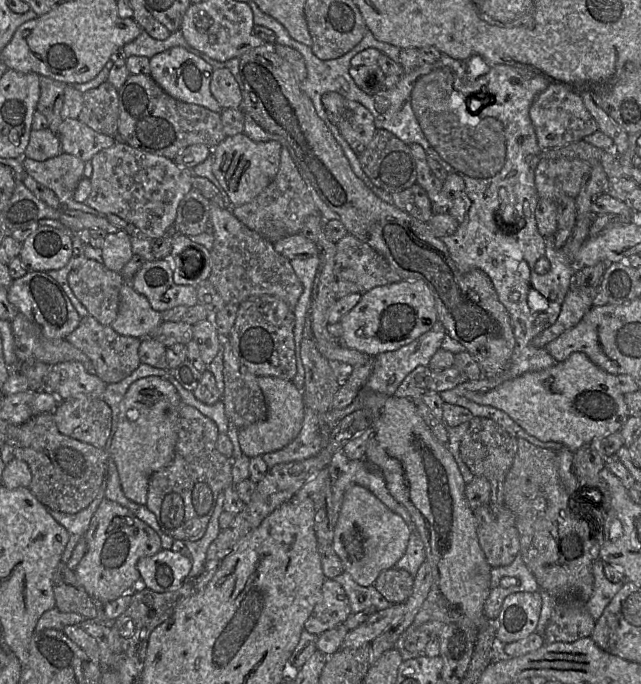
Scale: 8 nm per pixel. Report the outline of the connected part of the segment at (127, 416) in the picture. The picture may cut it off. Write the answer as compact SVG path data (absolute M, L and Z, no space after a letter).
M158 376L141 378L132 383L120 402L118 426L109 455L116 464L124 495L137 504L146 505L150 476L173 461L181 403L175 386Z

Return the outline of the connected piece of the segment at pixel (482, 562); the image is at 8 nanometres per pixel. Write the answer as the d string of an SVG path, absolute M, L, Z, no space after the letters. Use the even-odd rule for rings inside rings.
M363 387L359 392L360 401L362 409L368 409L373 416L373 434L368 441L365 458L379 468L393 498L410 513L424 544L426 561L433 570L430 591L410 627L417 629L428 621L453 623L467 618L479 629L485 618L484 604L490 594L492 567L480 547L477 520L465 496L466 483L452 453L432 434L412 399L375 393Z

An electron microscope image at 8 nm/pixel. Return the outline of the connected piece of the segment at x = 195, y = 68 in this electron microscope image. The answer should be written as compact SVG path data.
M180 46L170 48L150 58L150 76L167 94L179 101L197 104L220 113L223 109L210 90L213 72L211 65Z

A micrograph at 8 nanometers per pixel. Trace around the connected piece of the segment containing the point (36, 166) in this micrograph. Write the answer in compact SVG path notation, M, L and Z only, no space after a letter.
M67 153L43 162L22 158L22 165L26 174L52 190L63 206L73 199L77 186L84 177L85 162Z

